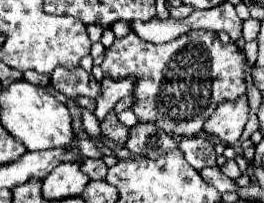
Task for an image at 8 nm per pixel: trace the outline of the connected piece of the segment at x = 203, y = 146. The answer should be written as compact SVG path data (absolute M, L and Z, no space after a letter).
M203 137L181 139L179 149L183 151L189 165L197 171L203 167L215 165L215 149L213 149L213 141L209 141L209 139L203 139Z

